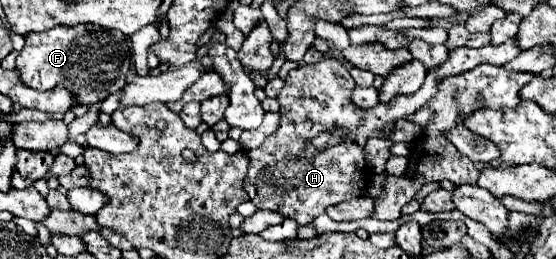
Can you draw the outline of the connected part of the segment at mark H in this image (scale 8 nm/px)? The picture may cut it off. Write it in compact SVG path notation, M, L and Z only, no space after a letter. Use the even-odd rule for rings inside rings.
M508 40L500 46L482 48L456 48L450 50L450 58L436 70L430 70L424 86L408 96L396 96L390 104L362 110L350 102L354 80L348 68L326 58L316 64L300 64L290 72L284 90L278 96L280 102L280 128L272 132L258 148L248 150L248 174L244 178L244 190L250 202L258 210L278 212L282 218L290 218L298 224L298 238L312 238L316 234L310 224L330 204L358 198L364 194L370 168L364 162L364 142L370 136L384 138L396 120L414 114L424 102L436 94L436 86L444 76L456 76L472 70L478 64L502 66L520 54L516 40Z

